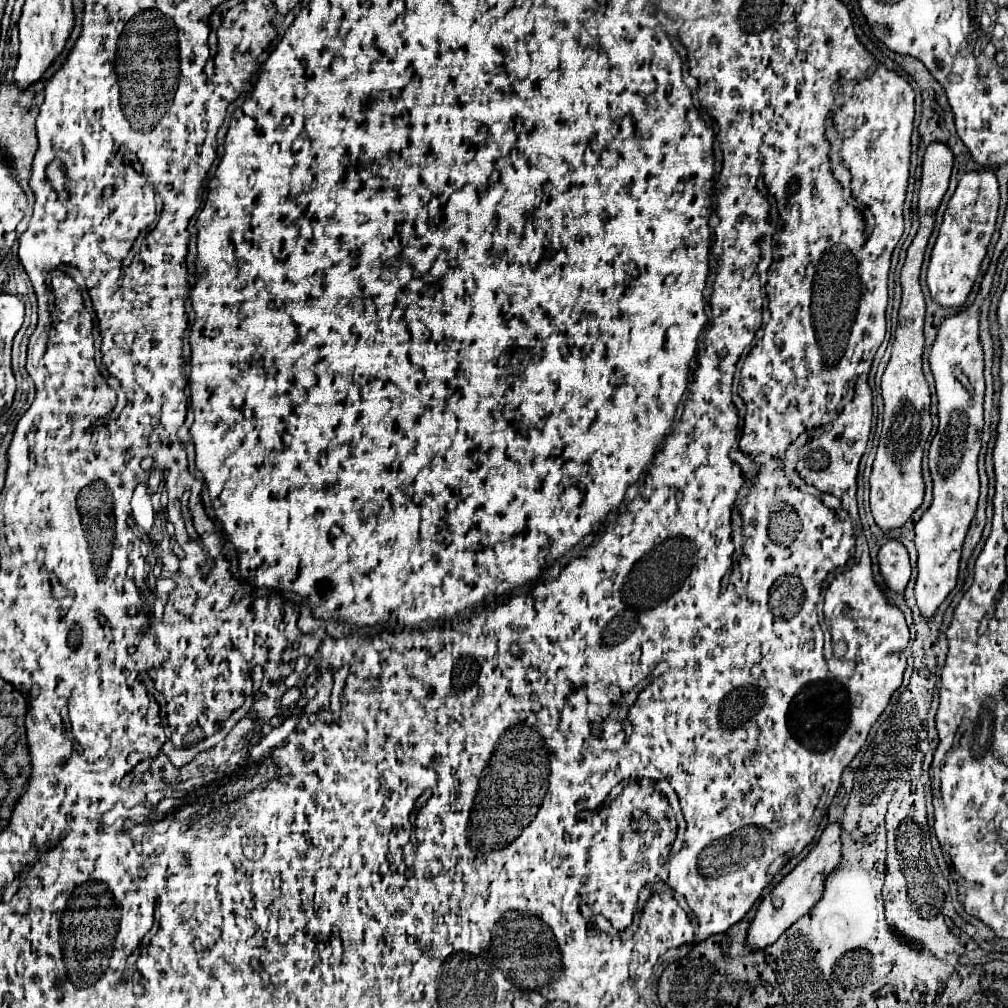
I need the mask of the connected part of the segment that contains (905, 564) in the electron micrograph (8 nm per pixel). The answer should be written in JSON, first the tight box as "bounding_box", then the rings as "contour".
{"bounding_box":[877,541,911,593],"contour":[[[889,541],[879,549],[877,563],[879,563],[879,573],[887,589],[895,593],[903,593],[911,579],[911,565],[909,565],[907,549],[899,541]]]}

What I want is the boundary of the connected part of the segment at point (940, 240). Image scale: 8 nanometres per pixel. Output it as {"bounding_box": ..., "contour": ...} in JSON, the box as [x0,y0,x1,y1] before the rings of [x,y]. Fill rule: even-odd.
{"bounding_box":[927,169,999,307],"contour":[[[993,169],[967,171],[947,205],[945,219],[931,251],[927,267],[927,285],[931,297],[945,307],[963,307],[967,295],[979,273],[979,265],[987,253],[987,245],[995,231],[995,219],[999,209],[999,183]]]}

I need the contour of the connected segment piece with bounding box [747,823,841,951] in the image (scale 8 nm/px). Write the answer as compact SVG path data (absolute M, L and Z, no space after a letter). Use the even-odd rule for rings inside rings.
M829 823L825 831L821 833L819 843L809 851L809 855L789 873L781 879L777 887L771 889L771 893L761 901L749 929L747 929L747 947L751 951L761 951L769 945L773 945L799 917L803 917L823 895L823 883L827 875L839 865L841 859L841 825L839 823Z

